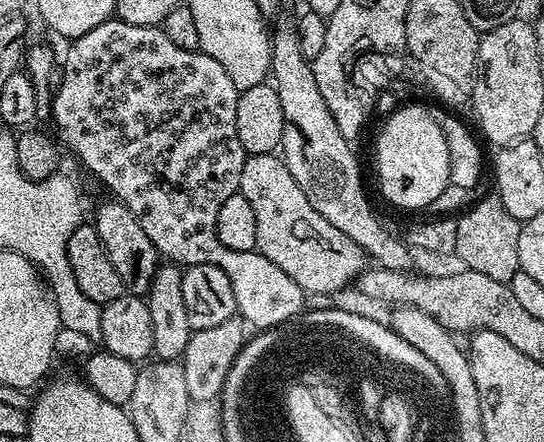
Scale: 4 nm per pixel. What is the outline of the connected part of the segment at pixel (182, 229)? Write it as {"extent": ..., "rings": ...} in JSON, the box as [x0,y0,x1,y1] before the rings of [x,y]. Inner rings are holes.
{"extent":[51,20,305,331],"rings":[[[118,20],[97,24],[97,28],[85,32],[68,46],[71,47],[67,50],[67,59],[64,62],[62,59],[61,62],[63,89],[54,91],[55,103],[51,106],[51,118],[55,121],[56,131],[54,130],[54,133],[57,135],[58,141],[66,149],[68,146],[83,161],[84,168],[89,173],[96,174],[115,193],[112,195],[127,206],[129,212],[133,212],[133,216],[137,216],[137,224],[141,224],[145,236],[149,236],[149,240],[153,240],[160,255],[168,263],[180,268],[196,266],[197,264],[213,264],[217,268],[221,268],[221,272],[225,272],[225,276],[229,276],[229,284],[233,287],[238,317],[242,318],[248,327],[259,326],[257,328],[260,331],[266,331],[281,325],[283,322],[292,321],[305,306],[305,292],[297,284],[297,280],[293,280],[293,276],[285,276],[285,272],[281,272],[281,268],[277,268],[277,264],[273,264],[273,260],[269,260],[258,250],[225,248],[225,244],[221,244],[221,240],[217,236],[217,212],[221,212],[221,204],[225,204],[225,200],[229,200],[229,196],[239,193],[241,168],[245,157],[241,140],[237,140],[237,100],[241,91],[235,87],[233,80],[229,80],[229,76],[225,76],[225,68],[221,68],[221,64],[217,64],[217,60],[213,60],[207,54],[177,48],[177,44],[173,44],[173,40],[169,40],[169,36],[165,36],[165,32],[160,27],[125,24]]]}

